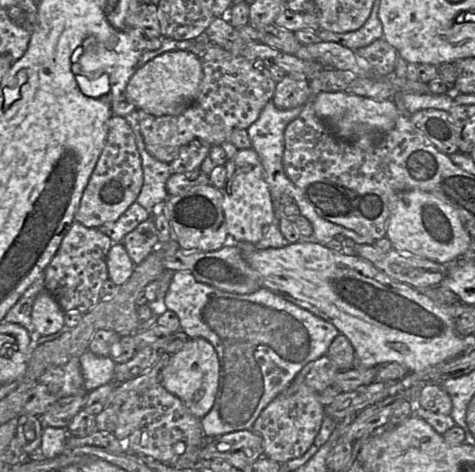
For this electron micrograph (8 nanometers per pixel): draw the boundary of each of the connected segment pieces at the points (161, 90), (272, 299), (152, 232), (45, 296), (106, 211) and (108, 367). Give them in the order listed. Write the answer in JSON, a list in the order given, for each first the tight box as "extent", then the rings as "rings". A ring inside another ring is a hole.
[{"extent":[124,50,202,116],"rings":[[[184,50],[165,52],[137,69],[124,94],[137,110],[153,116],[177,116],[197,98],[202,78],[202,63],[197,55]]]},{"extent":[161,271,338,438],"rings":[[[175,271],[161,303],[162,309],[176,313],[181,331],[190,339],[204,338],[217,352],[219,359],[219,382],[214,404],[201,419],[204,436],[216,438],[240,430],[250,430],[266,406],[284,391],[297,374],[311,361],[327,354],[338,329],[311,312],[286,300],[266,288],[250,294],[237,294],[219,290],[200,283],[185,271]]]},{"extent":[122,219,160,264],"rings":[[[154,219],[141,222],[122,243],[133,263],[140,264],[160,244]]]},{"extent":[32,291,66,336],"rings":[[[47,291],[40,292],[32,307],[32,323],[41,336],[48,336],[66,329],[65,312],[55,298]]]},{"extent":[75,116,143,228],"rings":[[[113,116],[103,151],[83,192],[75,221],[99,228],[116,221],[137,199],[143,185],[143,170],[134,133],[125,117]]]},{"extent":[79,350,116,392],"rings":[[[87,350],[79,358],[86,392],[113,381],[116,363],[110,357],[98,356]]]}]

